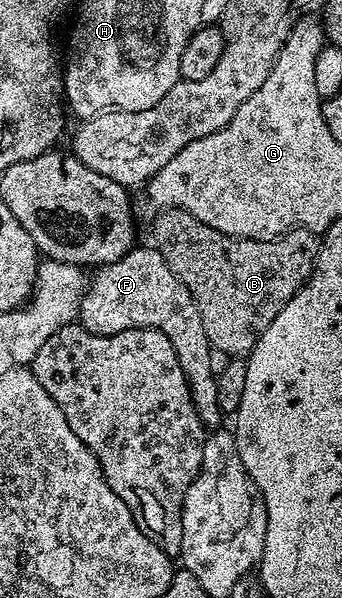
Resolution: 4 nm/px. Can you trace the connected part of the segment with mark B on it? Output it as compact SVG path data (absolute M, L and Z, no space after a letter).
M186 209L161 211L156 216L152 244L191 291L209 344L230 357L248 355L263 331L271 327L271 319L313 276L319 237L311 229L298 227L272 241L252 241L227 237L207 227L207 223L199 223Z

